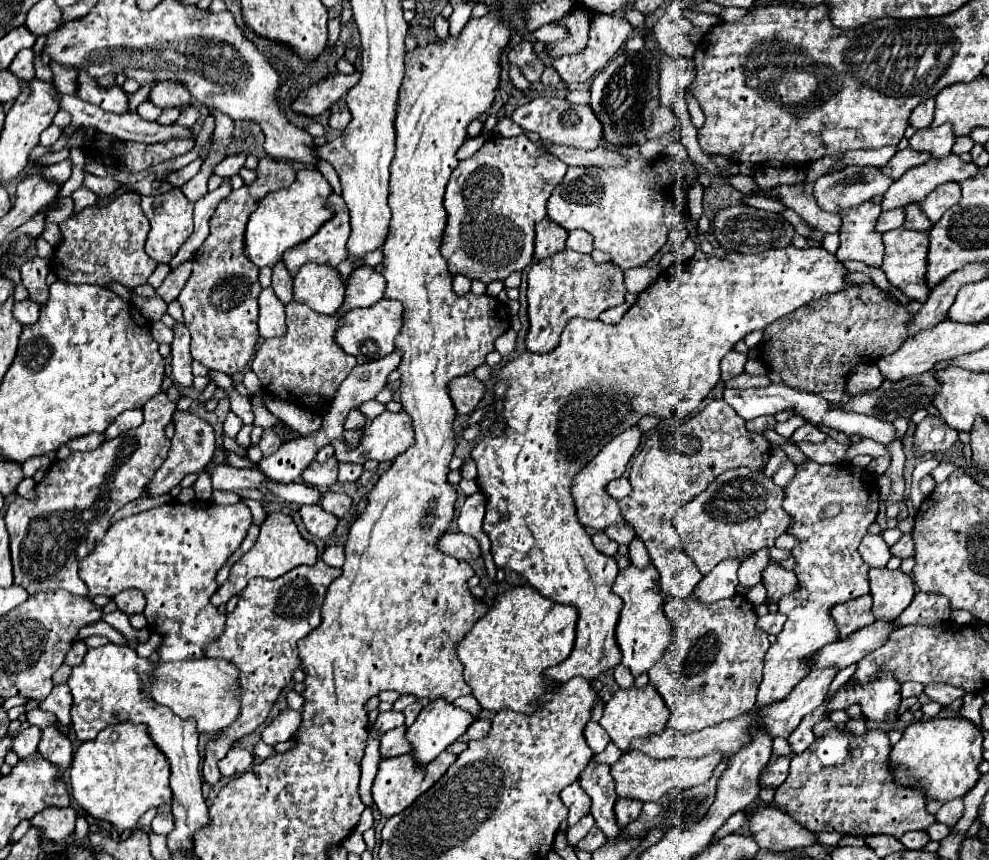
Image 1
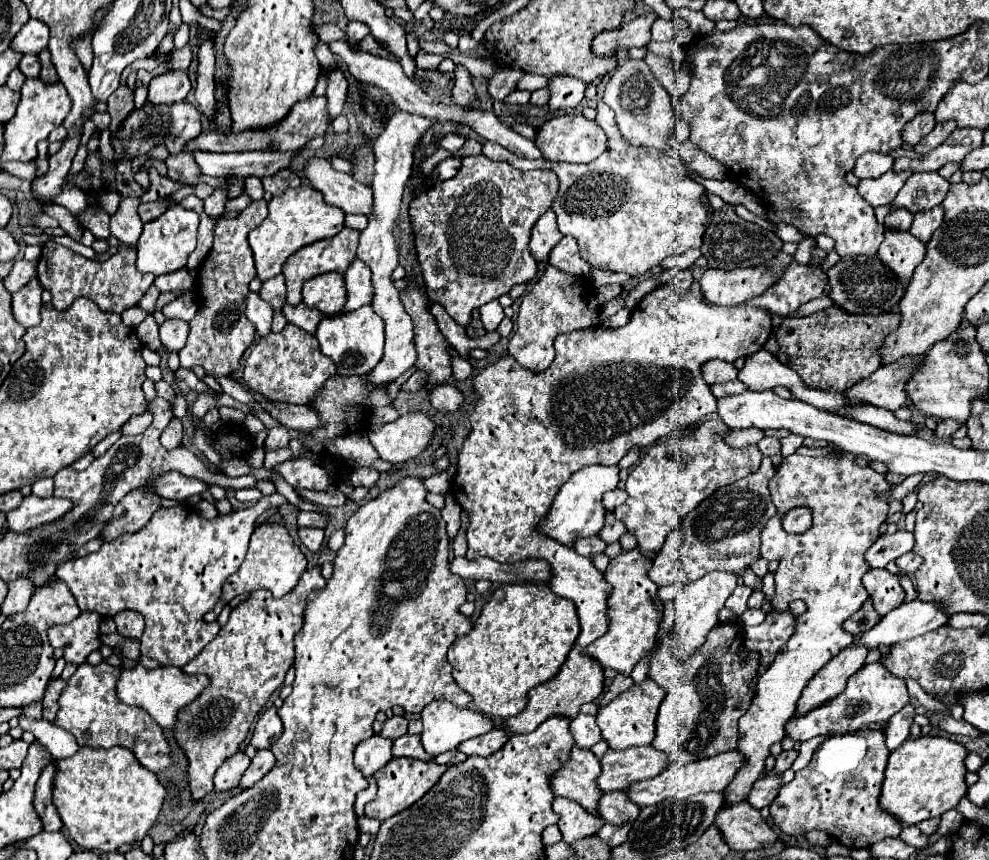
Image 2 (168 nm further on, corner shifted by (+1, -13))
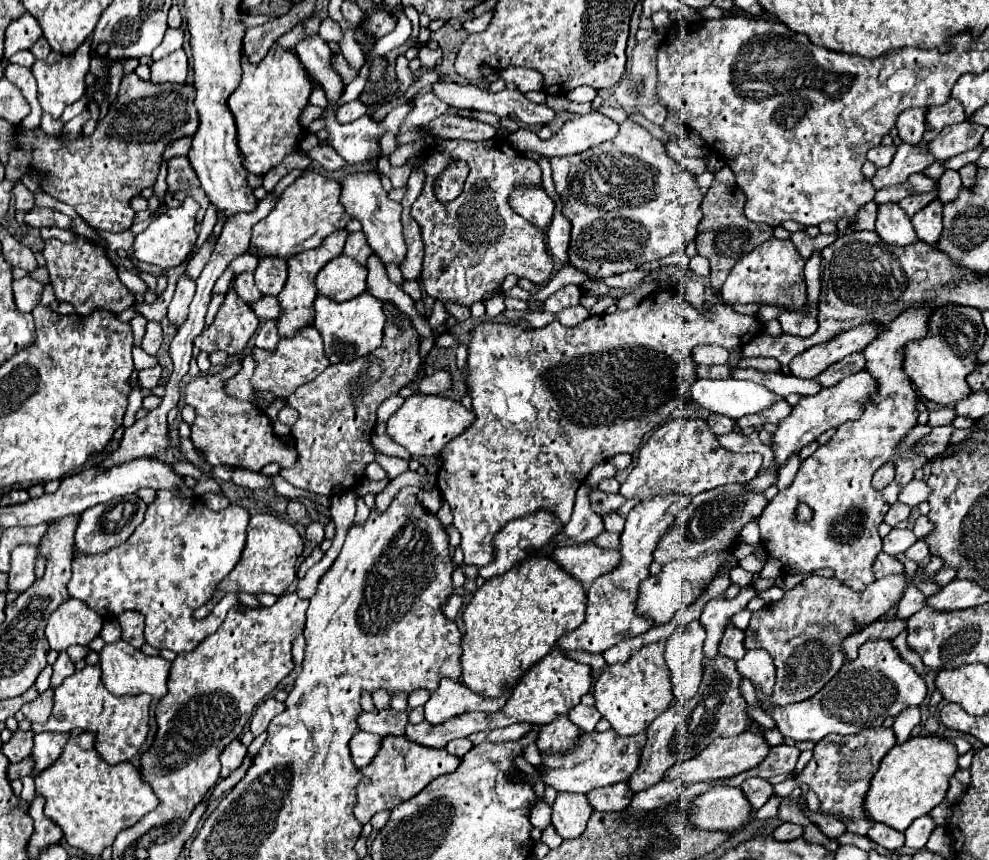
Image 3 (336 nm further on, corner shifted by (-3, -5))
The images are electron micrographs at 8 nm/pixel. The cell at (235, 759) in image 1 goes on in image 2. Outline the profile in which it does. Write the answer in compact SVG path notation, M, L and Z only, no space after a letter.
M235 752L233 756L229 756L215 774L215 790L231 790L237 786L239 778L243 776L243 772L249 768L251 758L245 752Z

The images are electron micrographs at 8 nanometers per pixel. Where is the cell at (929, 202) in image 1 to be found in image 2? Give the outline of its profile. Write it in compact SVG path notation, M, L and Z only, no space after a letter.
M935 206L927 212L917 212L915 218L913 218L913 224L909 228L909 232L919 238L921 242L929 242L931 240L931 234L939 228L939 224L943 222L943 208L941 206Z

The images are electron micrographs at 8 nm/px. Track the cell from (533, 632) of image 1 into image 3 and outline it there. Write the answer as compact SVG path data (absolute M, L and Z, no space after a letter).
M531 556L477 588L463 612L463 620L461 682L483 698L499 698L543 660L563 634L583 624L585 590L549 556Z

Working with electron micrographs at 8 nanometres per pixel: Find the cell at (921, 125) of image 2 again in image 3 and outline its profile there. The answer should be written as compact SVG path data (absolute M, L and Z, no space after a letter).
M911 108L911 110L903 112L897 118L895 126L897 126L899 138L903 142L917 144L923 138L923 132L925 132L925 114L927 114L927 108Z

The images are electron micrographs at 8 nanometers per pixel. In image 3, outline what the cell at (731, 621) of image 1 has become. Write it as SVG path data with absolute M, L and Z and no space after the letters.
M717 654L715 658L707 660L699 692L691 700L687 700L687 704L679 704L679 708L675 708L675 698L671 698L667 710L661 716L657 716L653 724L647 728L647 746L643 750L641 766L629 778L631 790L639 792L657 784L669 766L673 766L679 760L689 760L691 756L697 756L715 738L739 736L741 732L745 732L749 718L745 712L747 702L741 696L741 682L743 676L737 672L737 666L731 658Z

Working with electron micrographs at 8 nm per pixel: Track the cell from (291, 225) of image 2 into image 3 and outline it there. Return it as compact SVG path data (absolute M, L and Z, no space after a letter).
M313 172L301 174L293 184L287 186L287 190L277 200L275 208L269 212L269 216L253 226L251 248L257 254L261 254L261 258L283 258L283 260L303 250L317 248L325 236L345 228L349 220L343 204L339 202L339 190L341 190L339 182L329 180L321 174Z

